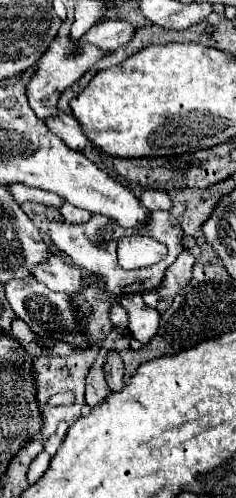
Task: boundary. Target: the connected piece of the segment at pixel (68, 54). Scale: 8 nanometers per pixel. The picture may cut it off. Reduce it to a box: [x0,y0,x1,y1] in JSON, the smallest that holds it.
[27,36,109,120]

